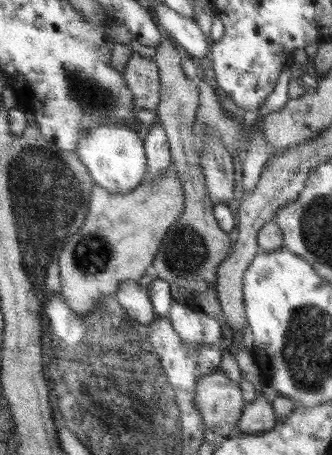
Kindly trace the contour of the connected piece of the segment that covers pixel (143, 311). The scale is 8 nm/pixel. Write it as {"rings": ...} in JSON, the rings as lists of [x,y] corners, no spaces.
{"rings":[[[136,280],[122,281],[115,295],[132,320],[145,326],[156,318],[147,287],[140,285]]]}

